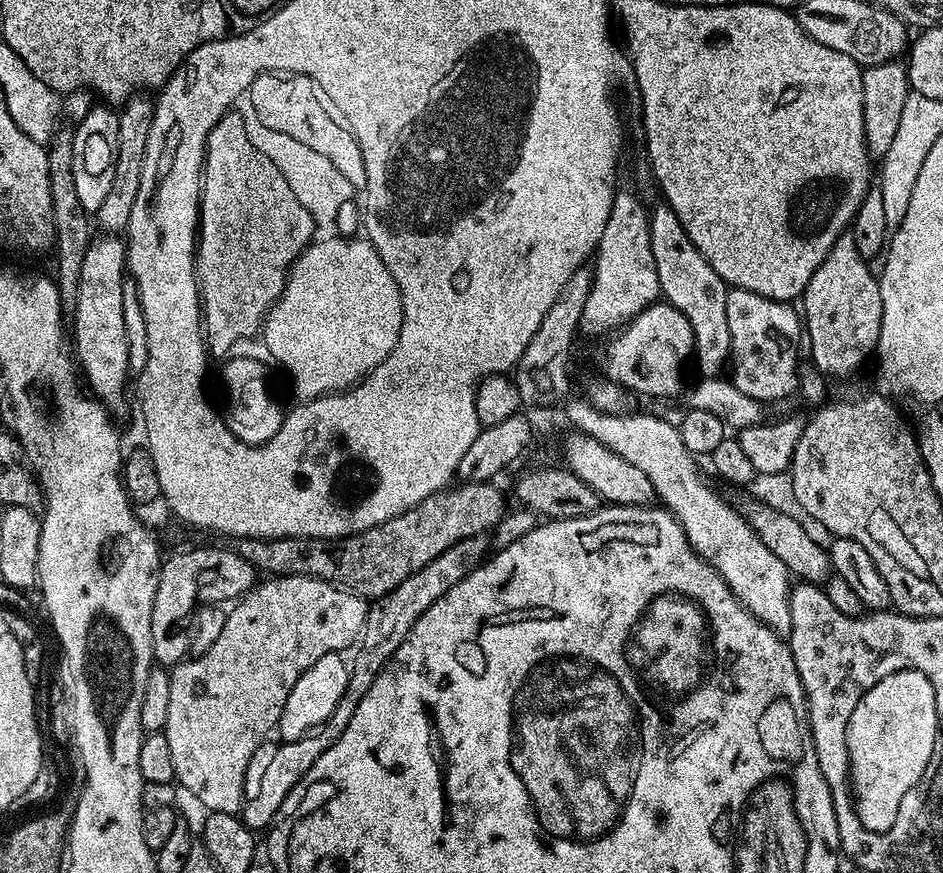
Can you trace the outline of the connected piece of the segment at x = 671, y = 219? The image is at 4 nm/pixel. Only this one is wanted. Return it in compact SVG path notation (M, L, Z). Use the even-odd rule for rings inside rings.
M660 202L656 209L654 207L651 209L648 225L650 226L650 250L654 254L654 270L658 270L661 297L667 303L673 304L679 312L686 314L690 322L690 330L694 334L693 353L694 360L698 362L699 375L704 378L711 377L715 373L712 371L731 357L730 322L726 322L726 298L730 291L729 285L725 284L722 278L718 278L718 274L714 274L710 262L706 262L706 258L702 258L694 242L690 242L682 222L678 222L678 214L674 214L674 210L667 202Z

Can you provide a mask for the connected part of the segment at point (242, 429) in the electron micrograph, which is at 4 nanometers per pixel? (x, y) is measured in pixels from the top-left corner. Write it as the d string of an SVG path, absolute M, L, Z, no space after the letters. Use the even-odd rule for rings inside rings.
M236 354L223 361L224 392L228 395L228 409L222 412L224 424L239 440L250 445L264 444L274 438L286 415L286 408L268 385L268 368L260 360L252 354Z

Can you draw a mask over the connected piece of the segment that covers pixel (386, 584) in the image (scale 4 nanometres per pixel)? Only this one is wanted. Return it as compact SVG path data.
M492 482L457 483L442 492L430 494L430 498L418 502L418 506L406 510L400 516L390 518L365 532L345 536L341 540L297 536L273 540L246 538L236 540L234 550L242 558L246 558L246 562L250 562L250 566L254 566L257 573L267 574L272 578L313 576L327 584L345 588L355 596L362 596L365 601L371 602L390 594L394 586L406 582L410 574L434 562L434 558L438 558L442 550L450 550L454 542L491 533L506 513L504 496L496 486Z

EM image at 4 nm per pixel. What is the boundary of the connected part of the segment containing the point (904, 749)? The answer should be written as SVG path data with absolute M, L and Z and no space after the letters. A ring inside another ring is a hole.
M898 674L898 676L892 676L890 680L886 680L884 684L880 684L878 688L874 688L864 700L862 704L858 706L852 722L850 722L850 730L846 730L846 742L850 742L850 750L852 750L852 762L854 765L851 767L851 778L853 799L856 801L856 813L859 816L859 821L862 822L862 826L866 830L870 830L871 833L885 833L886 830L890 830L891 826L894 826L895 819L900 816L900 808L902 798L908 796L912 784L912 674Z

